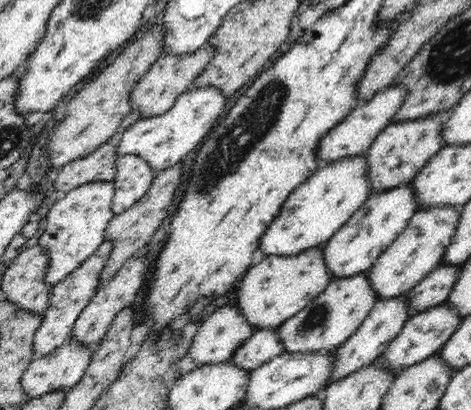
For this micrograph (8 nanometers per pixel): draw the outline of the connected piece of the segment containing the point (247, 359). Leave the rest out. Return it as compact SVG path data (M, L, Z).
M279 327L255 330L253 335L234 353L233 361L238 367L254 371L268 360L286 352L279 337Z

